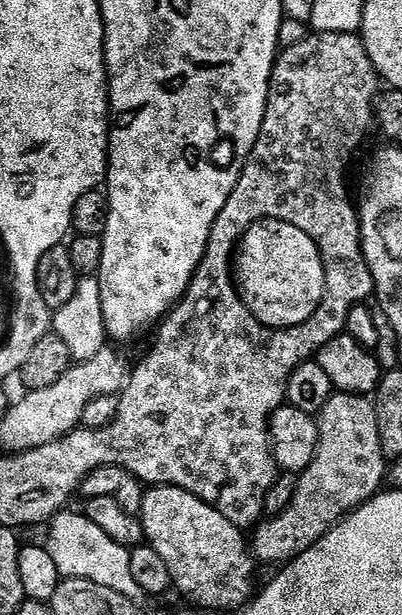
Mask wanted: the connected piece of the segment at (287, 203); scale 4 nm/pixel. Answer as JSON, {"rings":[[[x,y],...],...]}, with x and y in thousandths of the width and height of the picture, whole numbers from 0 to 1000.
{"rings":[[[779,52],[766,57],[711,85],[706,80],[679,104],[664,179],[644,224],[609,260],[585,309],[525,367],[515,407],[485,454],[495,459],[562,454],[575,442],[575,418],[592,392],[639,358],[701,356],[744,367],[784,390],[801,415],[803,439],[818,436],[818,494],[808,494],[808,507],[779,520],[779,533],[769,533],[769,546],[779,546],[779,540],[828,540],[828,527],[861,527],[866,507],[930,480],[928,454],[908,449],[915,433],[898,411],[898,359],[881,327],[878,332],[868,327],[858,278],[868,273],[878,246],[915,224],[918,213],[930,213],[943,125],[896,57],[873,52]]]}

